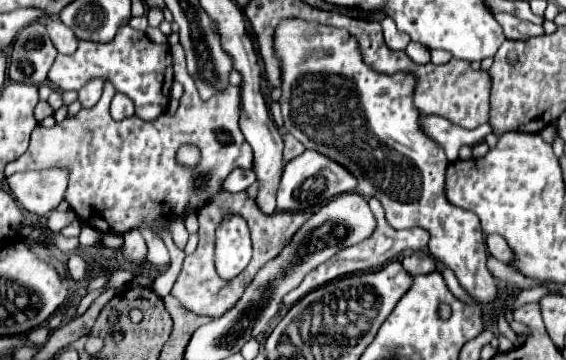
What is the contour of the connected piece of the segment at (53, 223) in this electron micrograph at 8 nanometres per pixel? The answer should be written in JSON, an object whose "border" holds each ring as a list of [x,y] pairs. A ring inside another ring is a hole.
{"border":[[[69,209],[69,211],[65,211],[65,213],[59,213],[59,211],[53,211],[53,215],[47,219],[47,227],[51,229],[51,231],[61,231],[63,229],[63,225],[67,225],[69,221],[75,221],[77,217],[75,217],[75,213]]]}

